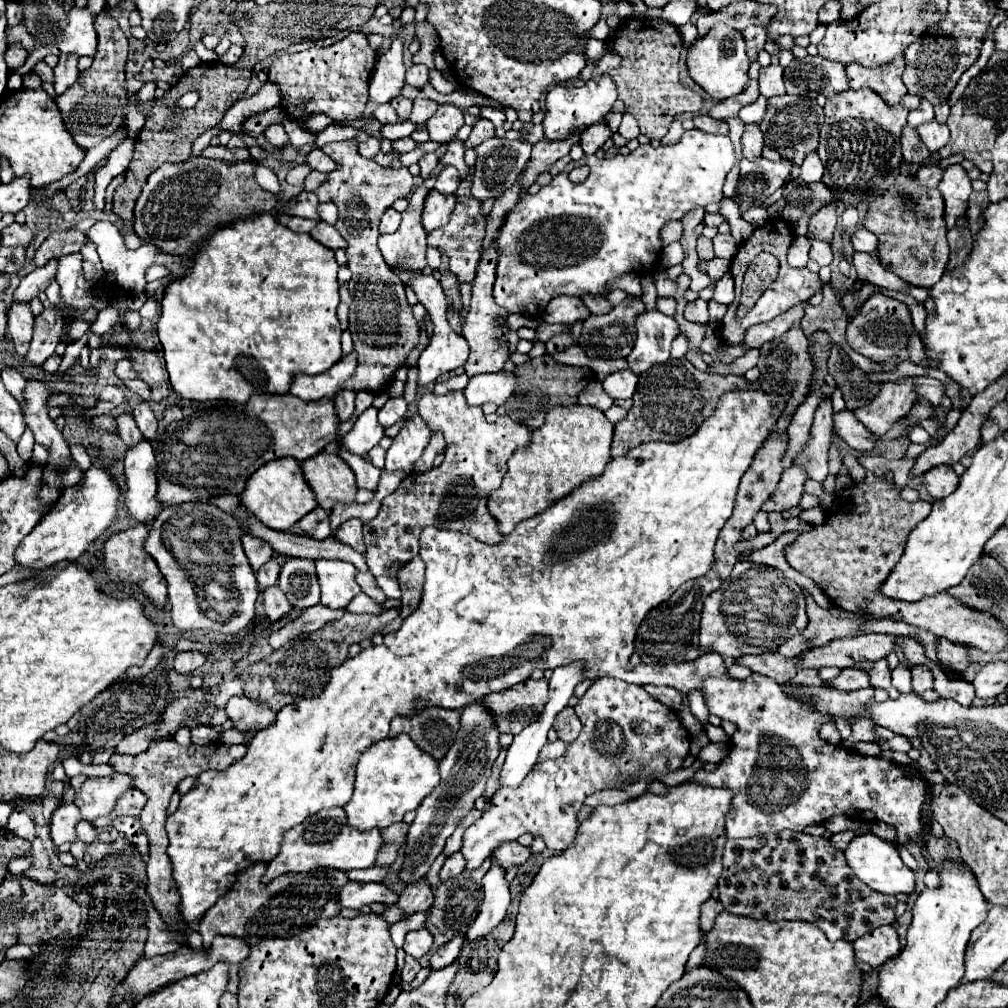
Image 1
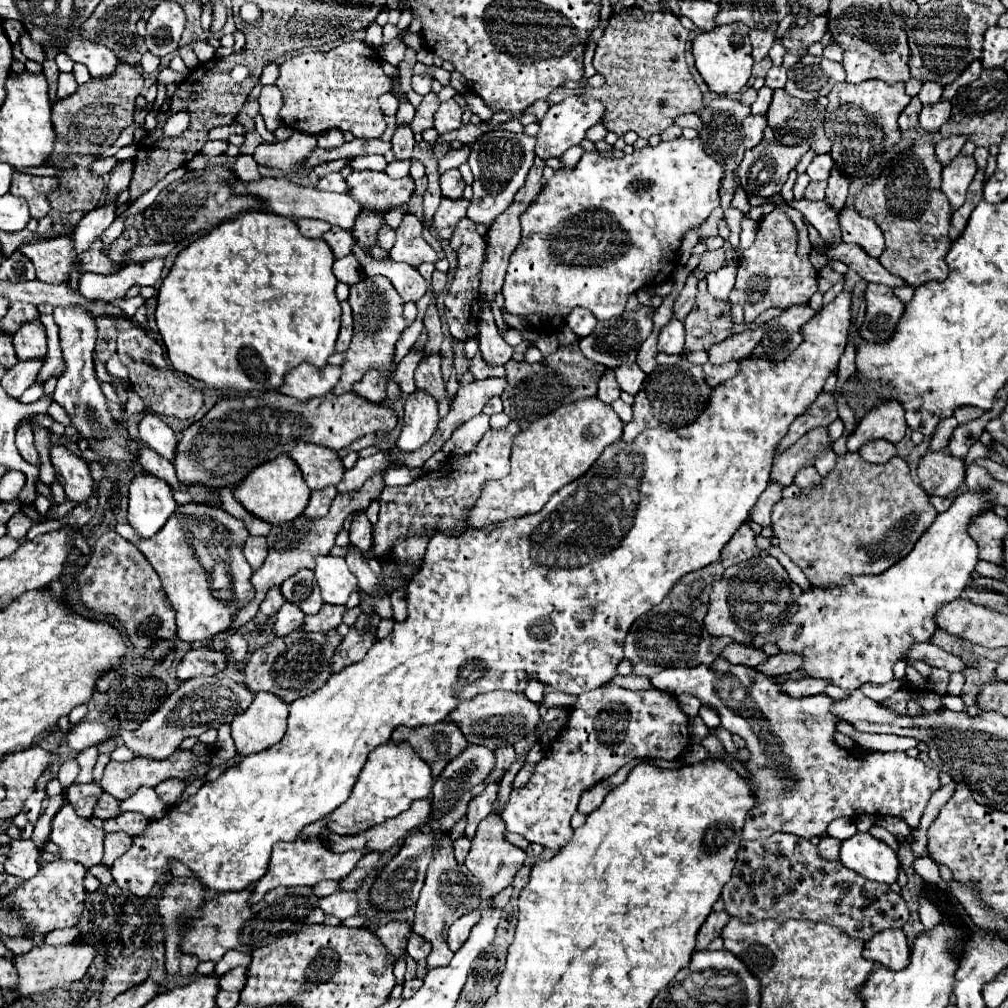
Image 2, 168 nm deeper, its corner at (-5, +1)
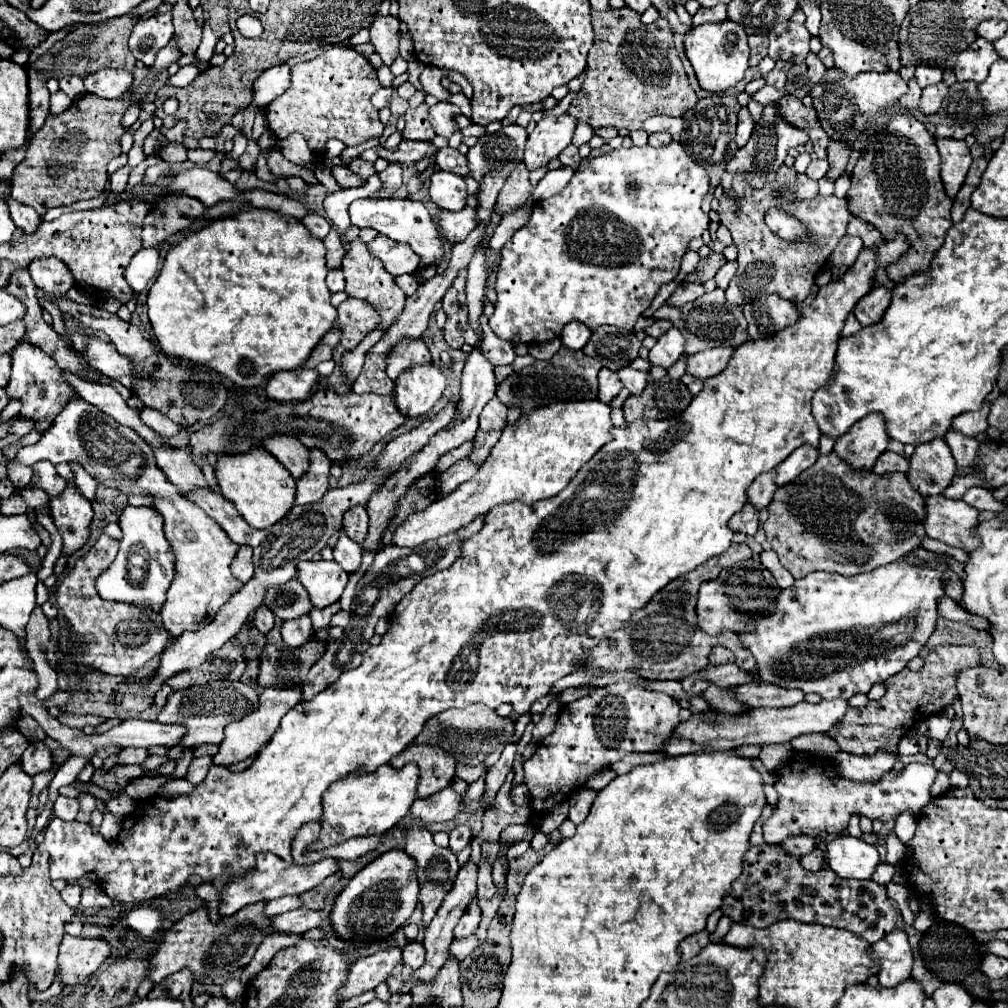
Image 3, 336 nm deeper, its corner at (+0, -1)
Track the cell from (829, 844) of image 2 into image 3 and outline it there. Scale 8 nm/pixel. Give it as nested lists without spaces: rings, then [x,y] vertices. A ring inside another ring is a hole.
[[[816,847],[812,853],[800,857],[800,863],[802,863],[804,869],[808,869],[808,871],[820,871],[822,865],[826,863],[826,859],[824,859],[824,851],[820,851],[820,849]]]

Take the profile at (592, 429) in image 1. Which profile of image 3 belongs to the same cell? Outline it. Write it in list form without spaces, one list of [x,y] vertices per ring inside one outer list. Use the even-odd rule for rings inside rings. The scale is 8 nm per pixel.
[[[598,399],[554,403],[536,409],[530,417],[520,417],[514,427],[504,429],[500,441],[494,445],[478,473],[450,495],[436,499],[424,511],[408,515],[408,519],[396,527],[394,543],[400,547],[416,547],[428,539],[438,539],[450,531],[468,527],[476,517],[502,503],[522,501],[532,505],[540,499],[558,495],[578,469],[612,439],[610,427],[610,405],[600,403]]]

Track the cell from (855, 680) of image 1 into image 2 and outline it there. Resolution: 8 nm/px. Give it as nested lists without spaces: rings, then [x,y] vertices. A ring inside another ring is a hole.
[[[803,677],[803,679],[789,679],[789,681],[781,681],[777,683],[781,687],[781,693],[801,699],[801,697],[809,697],[809,695],[819,695],[823,693],[823,689],[829,685],[827,681],[819,681],[819,679],[811,679],[811,677]]]

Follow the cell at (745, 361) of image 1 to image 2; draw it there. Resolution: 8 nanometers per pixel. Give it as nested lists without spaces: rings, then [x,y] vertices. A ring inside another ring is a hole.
[[[735,361],[727,363],[727,365],[709,365],[709,363],[703,365],[705,381],[709,385],[719,385],[719,383],[731,379],[733,375],[737,375],[737,371],[739,371],[739,363],[735,363]]]

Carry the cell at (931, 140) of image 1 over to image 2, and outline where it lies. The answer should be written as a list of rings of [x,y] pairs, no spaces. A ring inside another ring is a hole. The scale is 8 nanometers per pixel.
[[[941,99],[933,105],[923,105],[923,111],[919,113],[919,125],[927,133],[937,135],[941,125],[949,121],[949,113],[951,113],[951,101],[947,101],[947,99]]]

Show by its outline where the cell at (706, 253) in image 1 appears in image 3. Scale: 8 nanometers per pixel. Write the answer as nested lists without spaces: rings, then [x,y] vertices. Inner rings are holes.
[[[710,253],[708,257],[700,259],[700,263],[696,265],[696,269],[686,277],[688,283],[706,283],[708,279],[712,279],[716,275],[716,271],[726,263],[722,253]]]

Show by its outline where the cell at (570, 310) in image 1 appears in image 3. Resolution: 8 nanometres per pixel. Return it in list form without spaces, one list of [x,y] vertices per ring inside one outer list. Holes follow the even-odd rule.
[[[572,321],[572,323],[568,323],[568,325],[564,327],[560,339],[562,339],[562,343],[564,343],[566,347],[570,347],[570,349],[582,349],[582,347],[588,343],[590,335],[592,335],[592,331],[590,331],[588,327],[584,327],[584,323]]]

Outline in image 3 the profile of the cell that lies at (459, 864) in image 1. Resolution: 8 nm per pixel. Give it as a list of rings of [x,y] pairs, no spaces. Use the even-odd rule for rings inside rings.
[[[460,825],[460,827],[456,827],[456,829],[450,831],[450,845],[448,847],[450,847],[452,853],[460,853],[470,843],[470,839],[472,839],[470,827]]]

